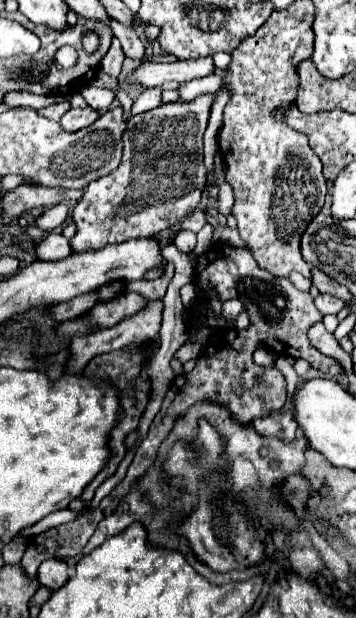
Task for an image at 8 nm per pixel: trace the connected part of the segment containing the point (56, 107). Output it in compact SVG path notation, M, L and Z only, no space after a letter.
M69 100L63 104L53 104L49 108L43 108L43 110L39 110L39 114L45 118L51 118L51 120L59 120L63 116L63 112L67 112L67 110L69 110Z

